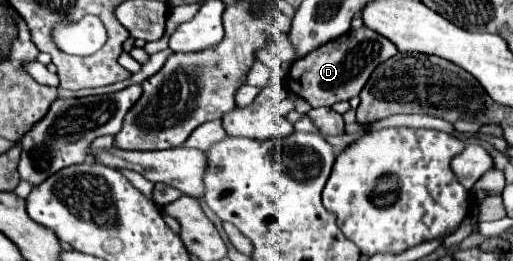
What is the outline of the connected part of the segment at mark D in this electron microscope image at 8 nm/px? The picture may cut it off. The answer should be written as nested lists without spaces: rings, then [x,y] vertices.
[[[367,26],[349,30],[337,40],[323,44],[319,50],[313,50],[305,58],[295,60],[289,72],[289,90],[305,98],[313,108],[333,106],[335,102],[359,96],[371,72],[397,52],[399,50],[395,48],[395,44],[391,44],[391,40],[379,36],[377,32],[371,32],[371,28]]]

